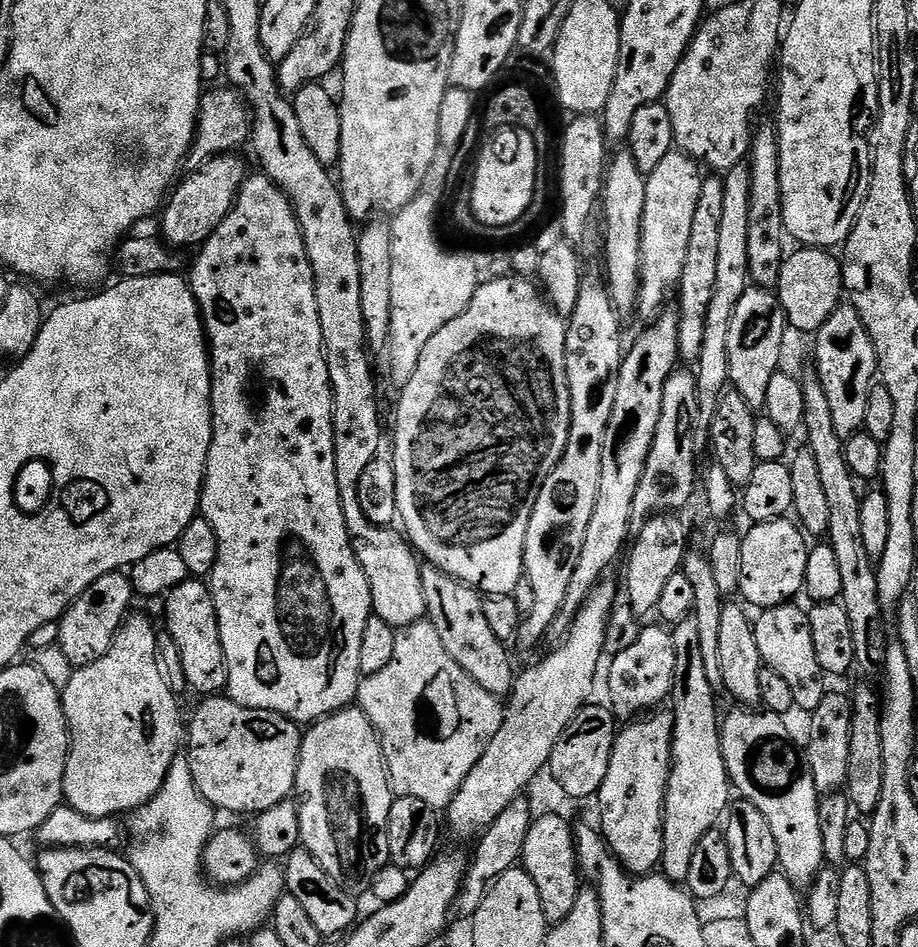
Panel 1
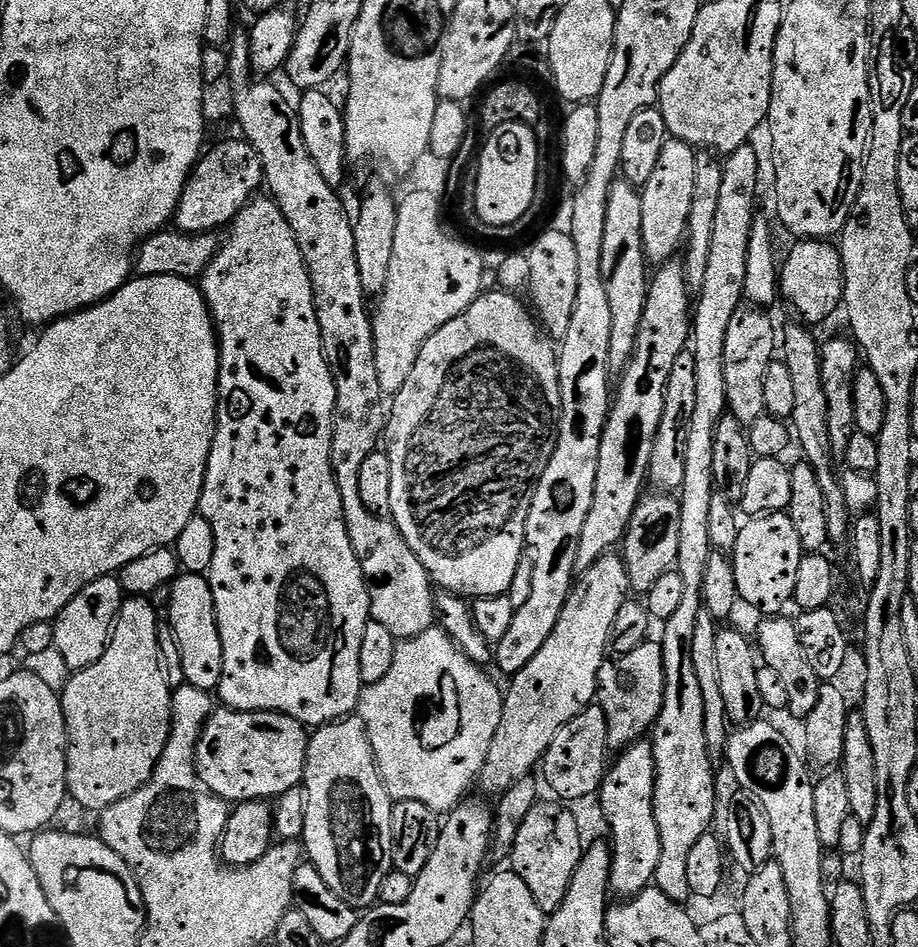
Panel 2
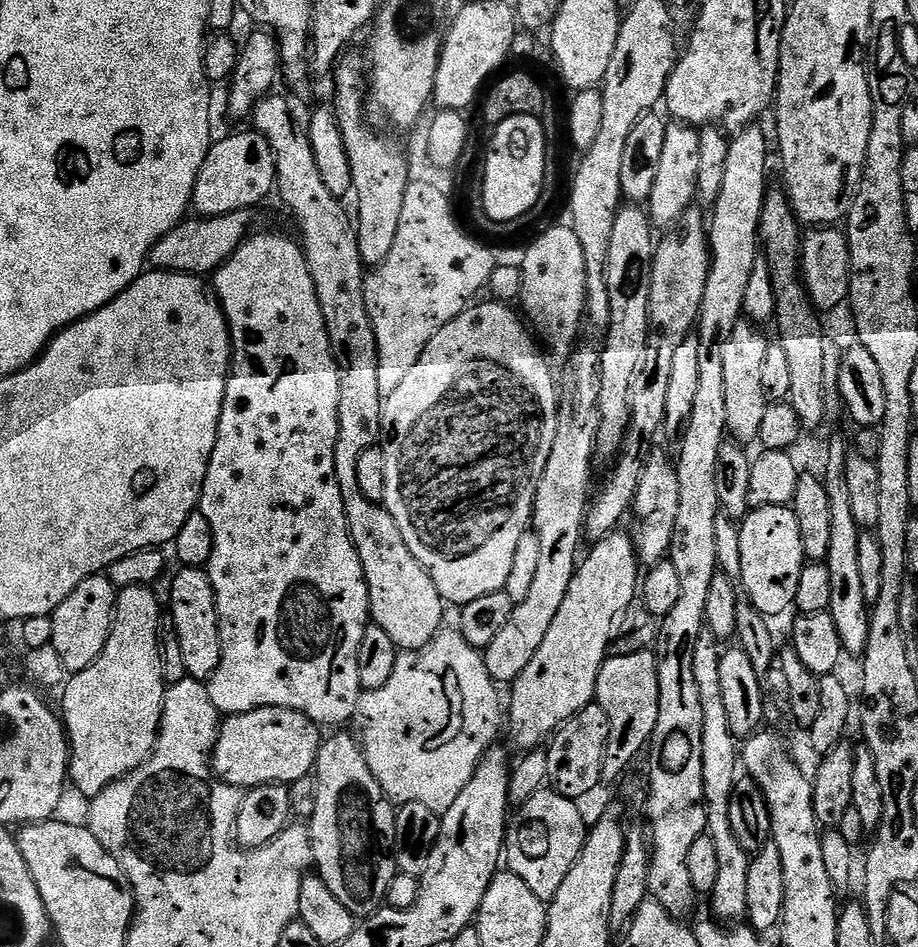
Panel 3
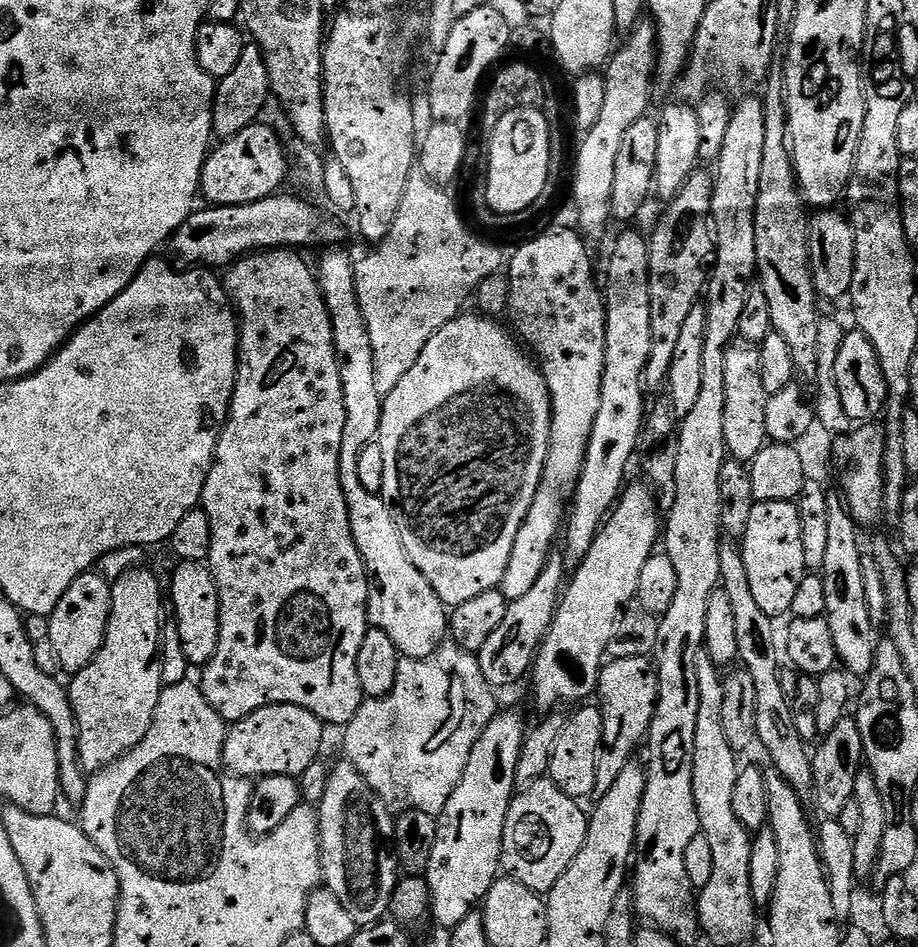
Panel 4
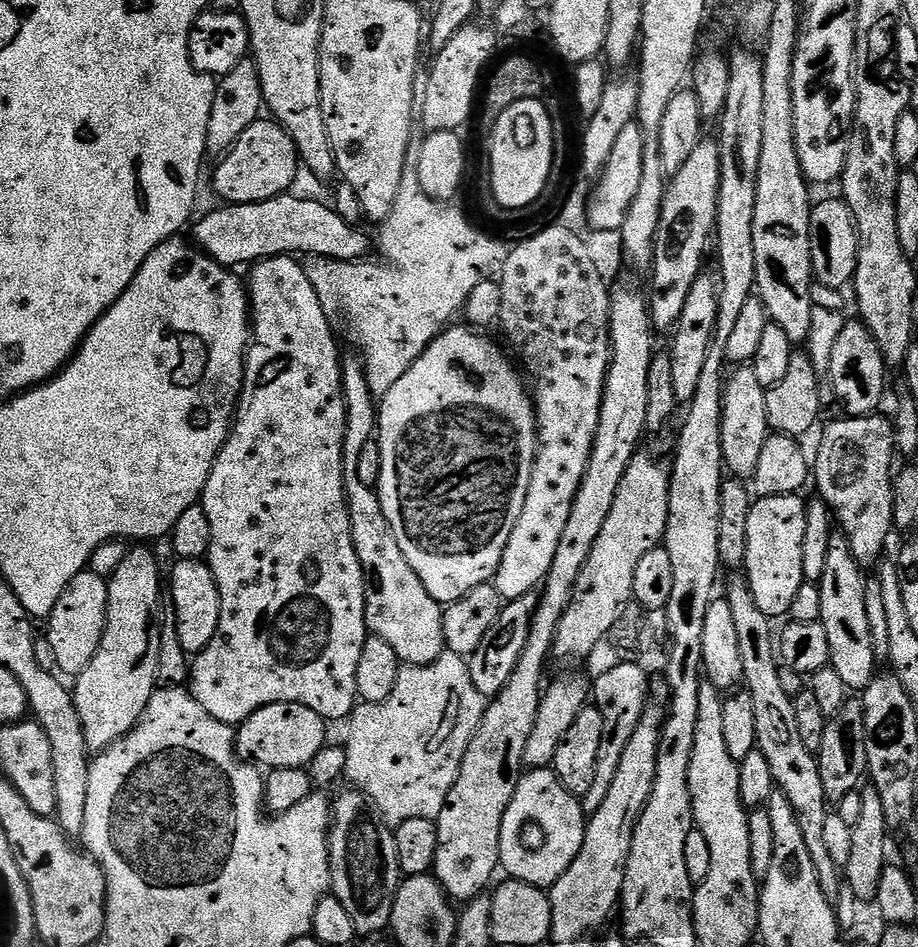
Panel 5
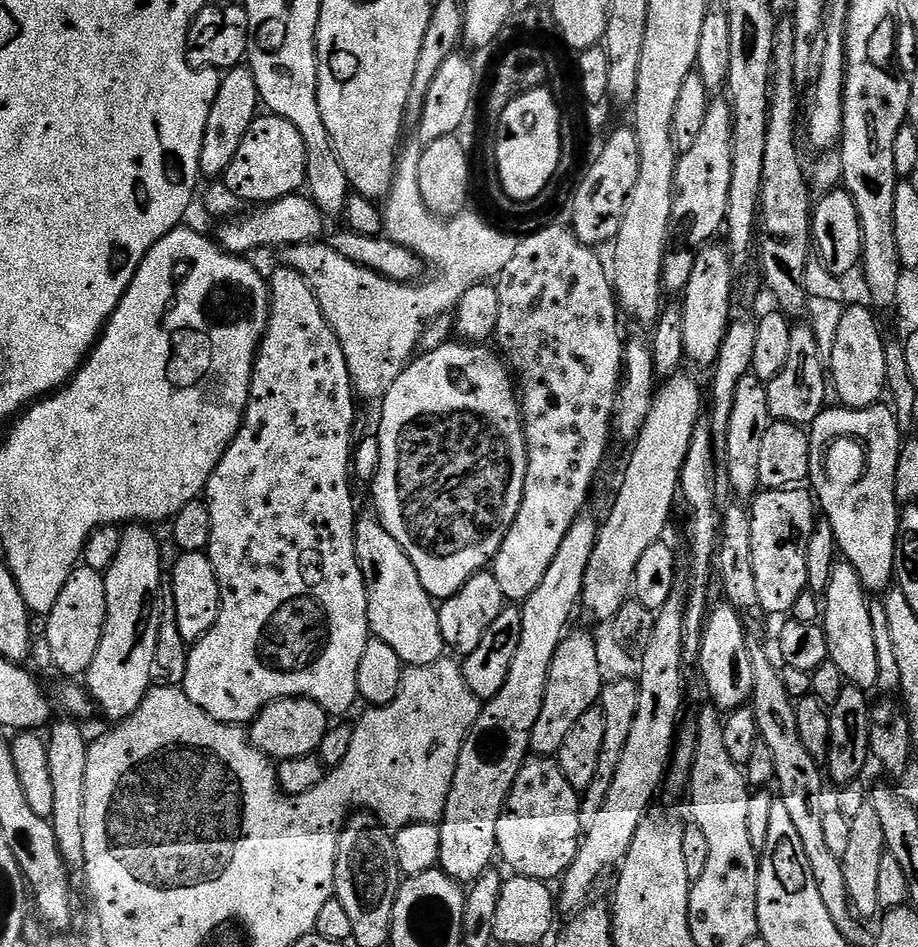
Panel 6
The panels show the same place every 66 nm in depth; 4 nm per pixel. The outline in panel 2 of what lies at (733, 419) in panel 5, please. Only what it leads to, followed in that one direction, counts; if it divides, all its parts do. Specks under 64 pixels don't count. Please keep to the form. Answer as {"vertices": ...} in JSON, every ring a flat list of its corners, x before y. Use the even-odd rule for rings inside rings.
{"vertices":[[742,306,730,318,730,330,726,330,726,398,728,412,737,416,745,426,765,415,762,388,766,372,778,352,778,332,763,307]]}

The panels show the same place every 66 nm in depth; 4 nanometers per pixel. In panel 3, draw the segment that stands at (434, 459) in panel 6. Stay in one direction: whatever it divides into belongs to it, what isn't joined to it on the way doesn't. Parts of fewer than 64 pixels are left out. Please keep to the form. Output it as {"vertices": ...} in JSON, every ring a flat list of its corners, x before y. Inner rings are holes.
{"vertices":[[473,303,462,314,458,314,454,322,442,326,442,330,438,330,438,334,430,338,422,358,414,362,412,369,406,373,404,381,394,389,394,394,384,397,384,413,380,423,380,430,383,433,382,447,386,458,384,475,386,490,383,505,394,518,394,522,398,522,398,530,402,530,402,538,406,538,406,546,410,546,414,558,418,558,420,565,430,574,438,594,449,605,456,604,455,606,474,602,474,598,482,598,482,594,504,591,514,566,514,550,518,550,518,542,522,542,525,532,529,531,532,524,538,482,546,470,550,450,558,434,560,413,561,393,558,391,557,377,556,380,552,377,552,368,548,365,547,358,536,349,537,341,529,325,521,319,516,308,507,303,480,303]]}

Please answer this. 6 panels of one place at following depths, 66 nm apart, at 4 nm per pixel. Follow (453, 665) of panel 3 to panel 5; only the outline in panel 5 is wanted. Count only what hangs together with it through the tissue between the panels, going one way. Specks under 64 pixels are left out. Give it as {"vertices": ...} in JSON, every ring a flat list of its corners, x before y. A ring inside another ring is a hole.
{"vertices":[[445,650,429,664,401,667,394,694,381,704,361,703,347,725,348,753,344,771,347,783,352,783,349,785,355,791,363,792,389,825,410,822,410,818,437,820,458,778,462,758,466,758,466,746,470,746,470,738,474,738,488,706,489,701,474,686,474,678,470,678,465,657]]}

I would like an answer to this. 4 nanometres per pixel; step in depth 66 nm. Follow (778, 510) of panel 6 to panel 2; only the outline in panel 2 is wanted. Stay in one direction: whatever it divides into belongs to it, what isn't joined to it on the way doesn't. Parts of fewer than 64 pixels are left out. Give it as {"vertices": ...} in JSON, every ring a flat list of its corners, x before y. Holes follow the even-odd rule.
{"vertices":[[787,514,758,516,747,523,741,527,736,544,730,550,741,601,764,612,760,614,783,613,784,607,793,603,799,566,806,555,798,530,794,530,794,522]]}

